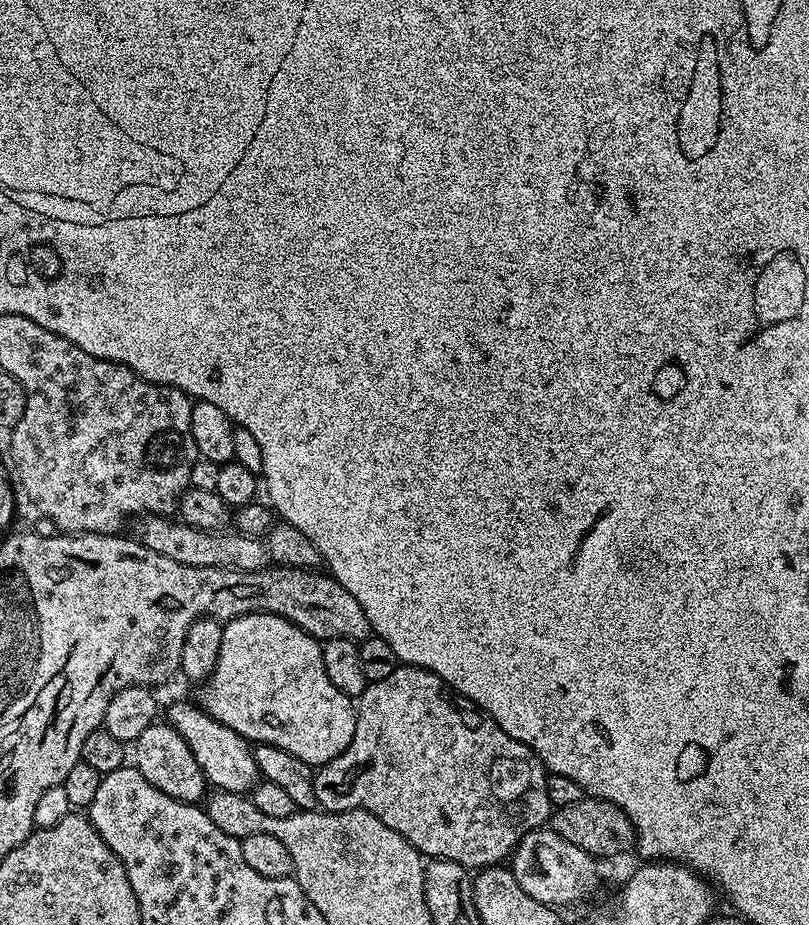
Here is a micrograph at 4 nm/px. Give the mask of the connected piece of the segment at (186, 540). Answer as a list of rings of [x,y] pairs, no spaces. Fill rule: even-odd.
[[[164,514],[145,515],[137,519],[135,524],[135,539],[166,558],[174,558],[174,562],[179,564],[195,568],[233,568],[239,572],[260,572],[270,564],[267,546],[263,539],[241,536],[235,530],[207,532]]]

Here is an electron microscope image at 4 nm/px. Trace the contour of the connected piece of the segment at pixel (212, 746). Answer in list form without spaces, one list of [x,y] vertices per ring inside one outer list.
[[[180,700],[177,704],[170,705],[166,716],[167,723],[171,724],[174,730],[178,730],[178,734],[182,734],[213,789],[251,793],[261,779],[258,762],[254,762],[253,745],[234,730],[230,730],[230,726],[222,726],[222,722],[207,716],[203,708],[192,704]]]

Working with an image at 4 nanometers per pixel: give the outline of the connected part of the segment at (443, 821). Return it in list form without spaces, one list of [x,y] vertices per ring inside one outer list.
[[[406,664],[398,666],[394,674],[389,674],[387,678],[371,681],[368,689],[358,698],[354,738],[350,738],[350,746],[346,746],[346,750],[342,750],[338,758],[321,764],[315,769],[314,794],[317,805],[326,812],[349,812],[355,808],[361,808],[374,814],[374,818],[386,822],[390,830],[398,830],[398,834],[402,834],[402,838],[406,838],[406,842],[413,844],[425,858],[449,860],[458,862],[466,869],[479,870],[503,865],[527,832],[533,832],[535,828],[545,827],[549,823],[553,806],[550,802],[550,794],[546,794],[548,777],[549,773],[543,762],[525,744],[510,738],[510,734],[506,734],[506,730],[502,730],[498,722],[490,719],[475,704],[465,702],[455,692],[449,690],[442,682],[442,678],[438,678],[438,674]]]

